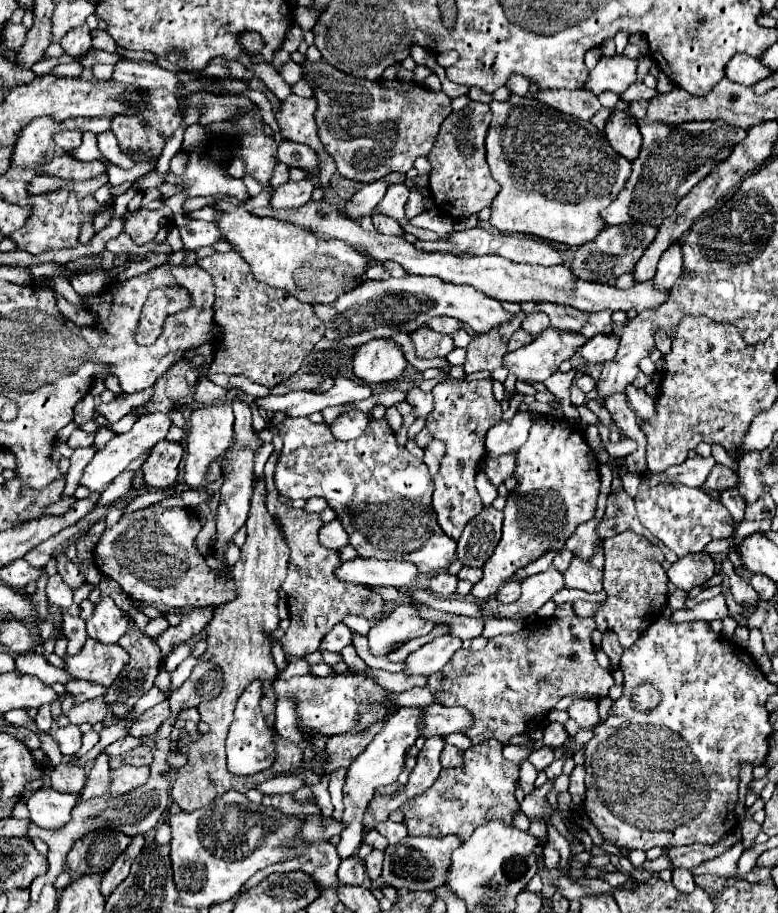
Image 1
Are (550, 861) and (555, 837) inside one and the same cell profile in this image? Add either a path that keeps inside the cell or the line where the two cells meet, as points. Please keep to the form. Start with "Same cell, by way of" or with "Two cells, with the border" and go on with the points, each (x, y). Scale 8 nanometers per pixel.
Two cells, with the border (547, 840), (551, 841), (551, 843), (553, 843), (554, 847), (560, 853), (560, 861), (558, 867)

